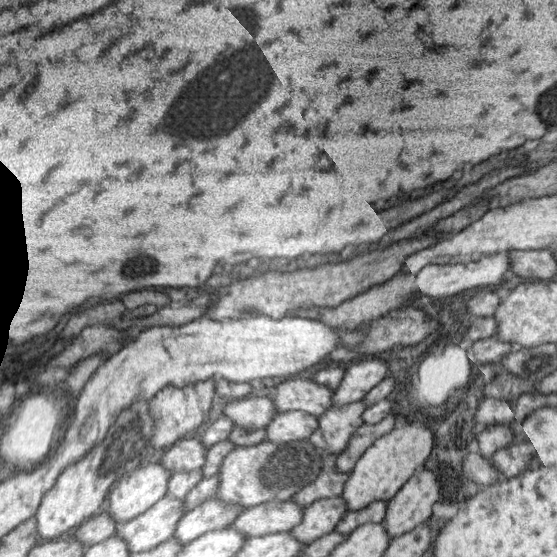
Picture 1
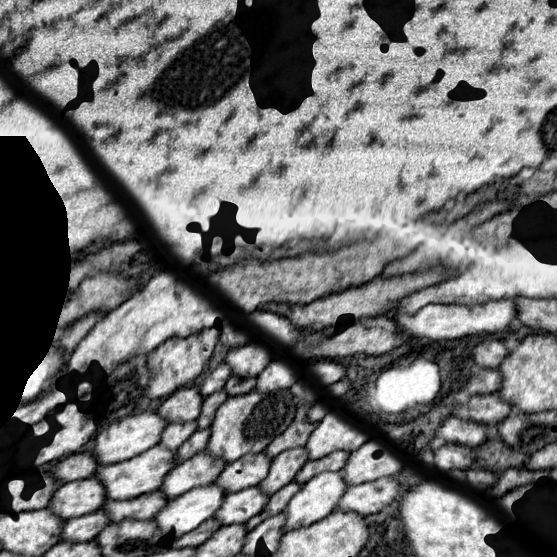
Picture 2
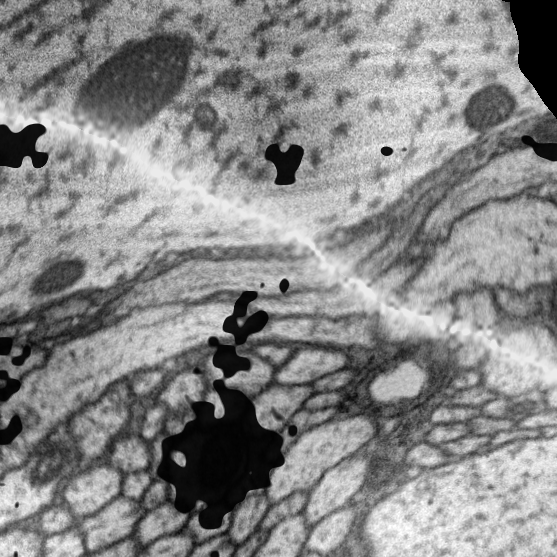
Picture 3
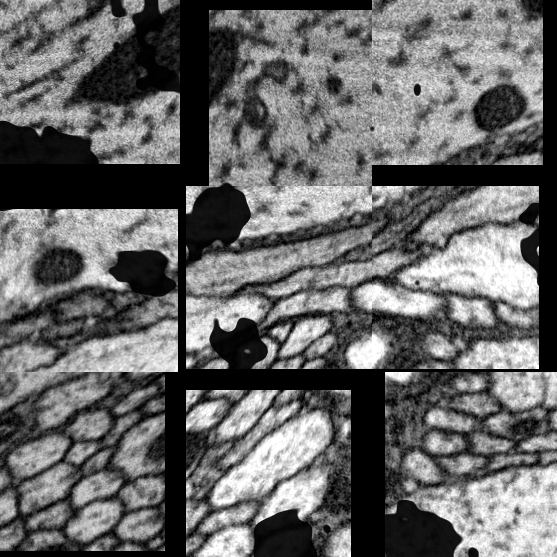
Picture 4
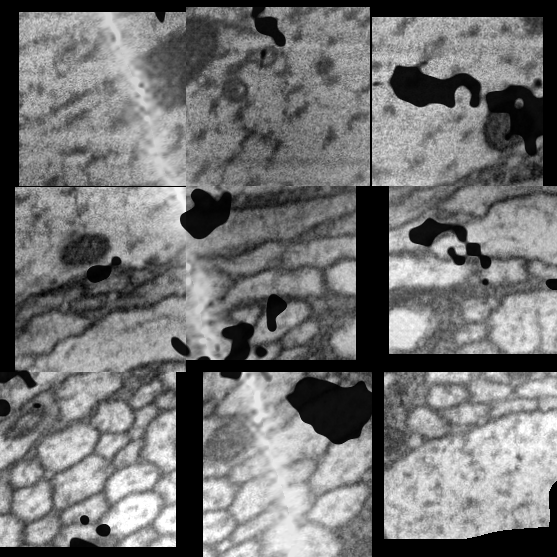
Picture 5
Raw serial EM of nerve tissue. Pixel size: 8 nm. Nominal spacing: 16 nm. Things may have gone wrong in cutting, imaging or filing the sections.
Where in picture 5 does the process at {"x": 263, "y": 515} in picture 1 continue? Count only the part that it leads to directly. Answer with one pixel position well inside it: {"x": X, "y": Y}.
{"x": 207, "y": 495}

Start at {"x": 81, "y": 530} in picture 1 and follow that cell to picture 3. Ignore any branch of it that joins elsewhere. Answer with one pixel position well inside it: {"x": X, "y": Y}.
{"x": 55, "y": 520}

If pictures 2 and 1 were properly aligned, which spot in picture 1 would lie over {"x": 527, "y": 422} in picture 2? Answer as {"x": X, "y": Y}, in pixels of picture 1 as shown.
{"x": 530, "y": 354}

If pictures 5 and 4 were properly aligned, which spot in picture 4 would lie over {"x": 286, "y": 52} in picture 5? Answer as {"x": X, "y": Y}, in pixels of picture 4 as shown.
{"x": 296, "y": 67}

